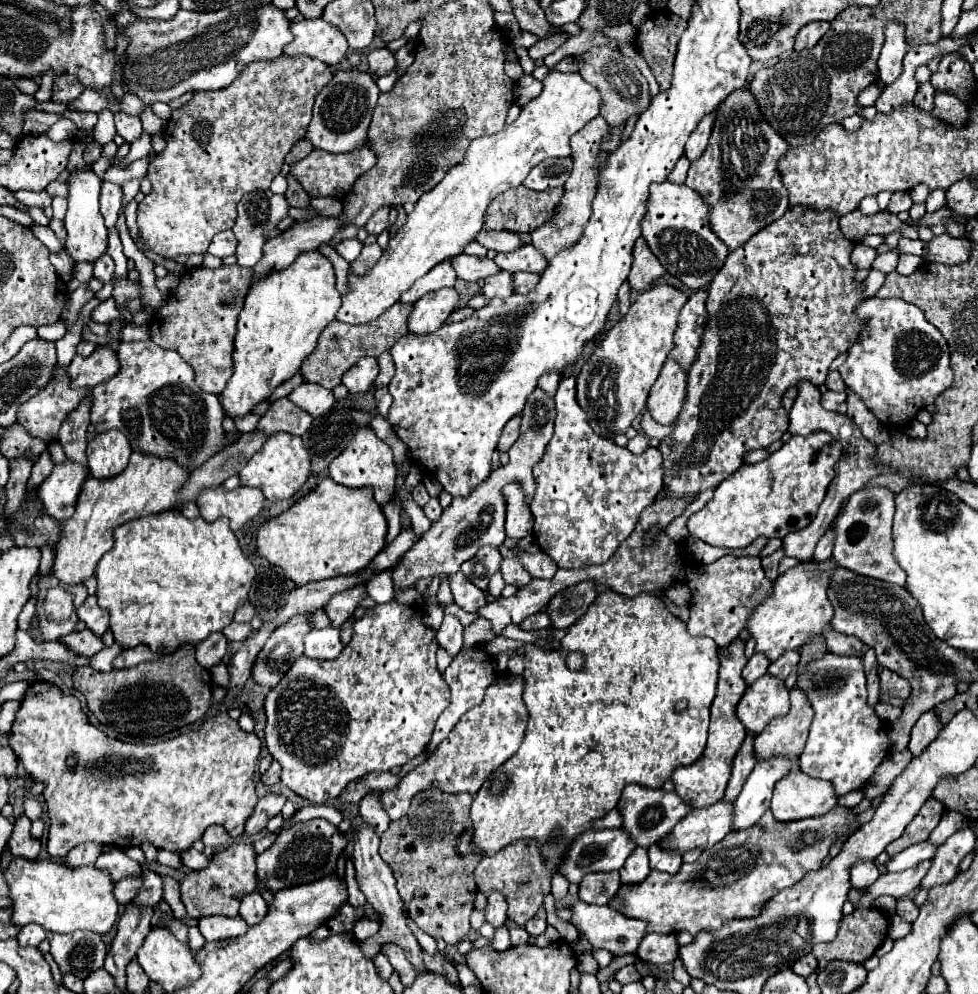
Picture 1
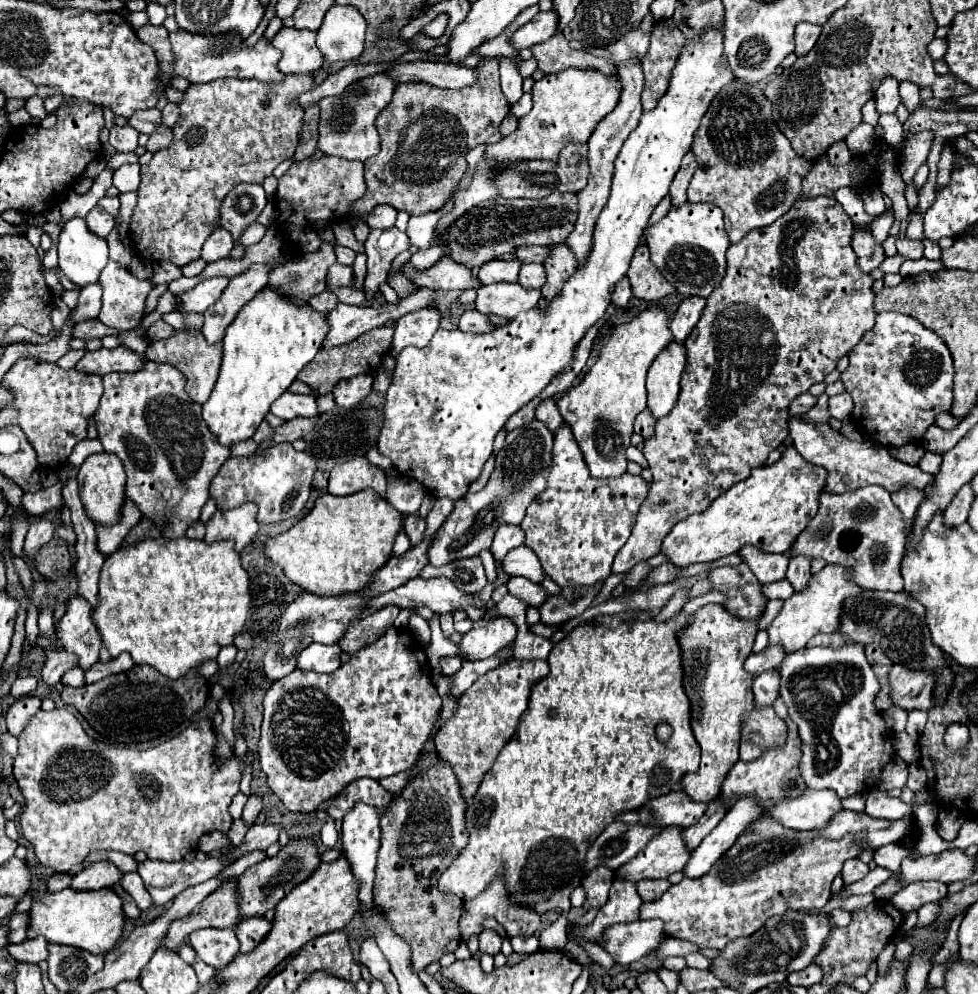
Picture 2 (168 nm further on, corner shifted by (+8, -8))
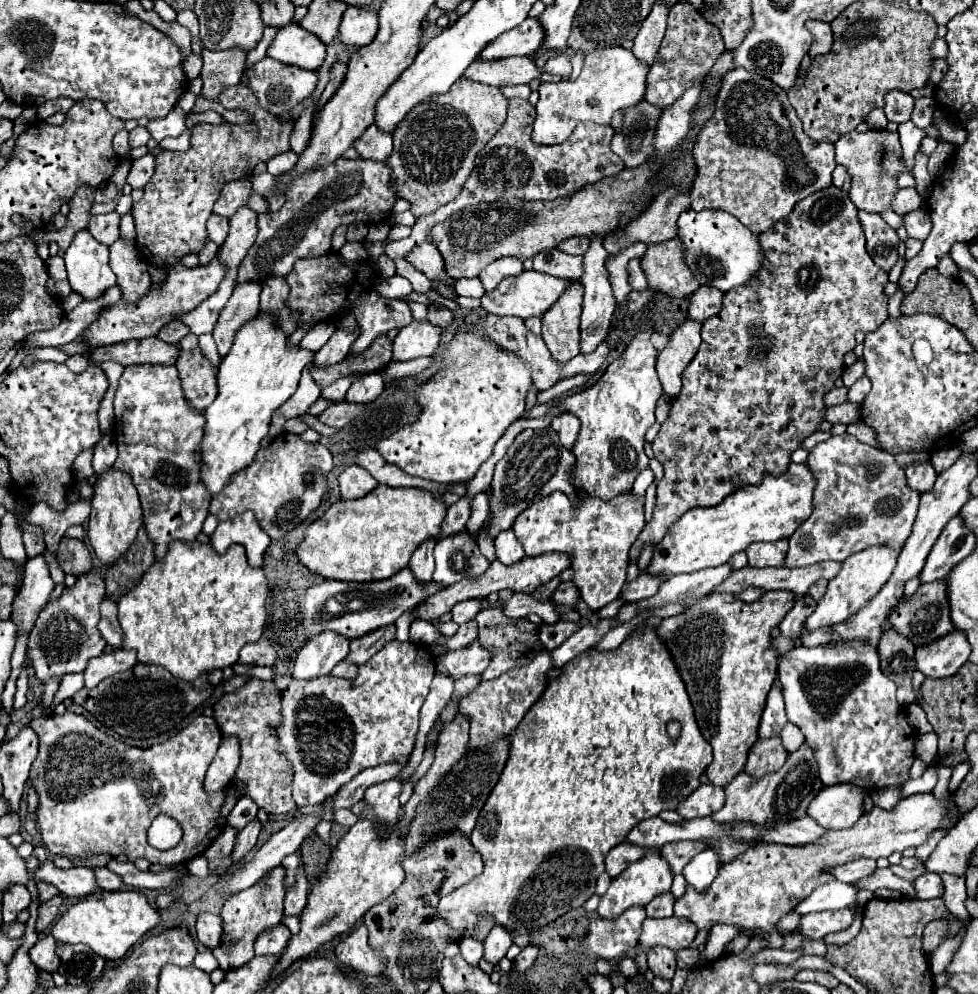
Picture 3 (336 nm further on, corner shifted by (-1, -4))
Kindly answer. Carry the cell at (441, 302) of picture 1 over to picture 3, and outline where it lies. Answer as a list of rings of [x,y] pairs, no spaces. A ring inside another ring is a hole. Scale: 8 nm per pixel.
[[[412,320],[408,326],[400,328],[394,338],[394,360],[412,360],[418,356],[432,356],[440,344],[442,328],[434,326],[430,320]]]

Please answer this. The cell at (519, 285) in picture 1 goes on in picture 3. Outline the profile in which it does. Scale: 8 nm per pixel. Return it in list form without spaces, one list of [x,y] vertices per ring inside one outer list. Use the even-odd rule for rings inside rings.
[[[556,248],[542,250],[542,254],[534,256],[534,270],[542,274],[550,274],[556,278],[580,278],[582,276],[582,258],[568,256]]]

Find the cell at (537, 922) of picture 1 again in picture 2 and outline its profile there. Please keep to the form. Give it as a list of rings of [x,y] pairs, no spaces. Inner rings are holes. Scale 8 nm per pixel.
[[[511,938],[513,952],[517,954],[533,954],[539,950],[539,940],[537,938]]]

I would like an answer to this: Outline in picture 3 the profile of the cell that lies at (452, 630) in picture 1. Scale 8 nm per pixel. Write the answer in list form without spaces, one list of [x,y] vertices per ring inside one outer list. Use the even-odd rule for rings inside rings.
[[[464,600],[464,602],[458,602],[454,608],[452,608],[452,620],[456,624],[464,624],[468,620],[472,620],[476,614],[480,612],[480,604],[478,600]]]

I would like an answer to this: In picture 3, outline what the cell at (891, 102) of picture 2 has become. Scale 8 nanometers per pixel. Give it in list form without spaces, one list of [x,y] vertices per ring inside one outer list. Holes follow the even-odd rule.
[[[892,90],[886,94],[884,112],[890,122],[896,122],[896,124],[908,122],[912,108],[914,108],[914,98],[910,94],[906,94],[902,90]]]

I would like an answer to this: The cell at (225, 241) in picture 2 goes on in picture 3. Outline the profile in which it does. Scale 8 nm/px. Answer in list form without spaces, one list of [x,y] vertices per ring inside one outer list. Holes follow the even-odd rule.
[[[212,214],[208,220],[208,236],[212,242],[216,242],[218,246],[224,244],[224,240],[228,238],[228,218],[220,218],[218,214]]]

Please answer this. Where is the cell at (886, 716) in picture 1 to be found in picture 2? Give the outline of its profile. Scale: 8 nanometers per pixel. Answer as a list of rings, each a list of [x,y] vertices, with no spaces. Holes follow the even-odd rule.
[[[893,706],[891,710],[883,712],[883,718],[895,732],[903,732],[905,724],[907,724],[907,710],[903,710],[899,706]]]

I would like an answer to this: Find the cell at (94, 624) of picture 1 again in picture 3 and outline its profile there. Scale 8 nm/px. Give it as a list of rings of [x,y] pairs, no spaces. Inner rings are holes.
[[[84,574],[72,588],[64,588],[62,596],[40,612],[30,638],[28,656],[34,666],[34,674],[46,682],[50,676],[64,676],[70,672],[84,672],[90,658],[104,654],[106,642],[98,630],[100,612],[98,606],[104,598],[104,580],[94,574]]]

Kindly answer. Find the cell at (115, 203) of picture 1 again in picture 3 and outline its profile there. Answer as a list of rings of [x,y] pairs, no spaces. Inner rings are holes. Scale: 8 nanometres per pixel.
[[[110,212],[110,214],[98,214],[92,216],[88,222],[88,232],[102,244],[112,244],[120,238],[118,232],[118,224],[120,224],[120,214],[118,212]]]

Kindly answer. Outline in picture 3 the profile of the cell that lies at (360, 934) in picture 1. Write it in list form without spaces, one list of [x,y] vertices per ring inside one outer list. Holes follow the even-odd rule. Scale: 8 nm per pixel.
[[[358,926],[348,938],[344,938],[338,948],[336,956],[340,962],[350,966],[352,970],[360,970],[366,976],[382,974],[384,972],[384,958],[376,954],[368,944],[368,930],[366,926]]]

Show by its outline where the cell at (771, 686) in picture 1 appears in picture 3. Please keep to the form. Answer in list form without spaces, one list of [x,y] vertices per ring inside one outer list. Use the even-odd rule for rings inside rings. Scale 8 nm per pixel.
[[[780,736],[776,738],[764,738],[764,742],[756,742],[750,752],[748,752],[748,762],[746,762],[746,772],[762,778],[768,772],[776,772],[778,768],[782,768],[782,764],[786,762],[786,748],[780,740]]]

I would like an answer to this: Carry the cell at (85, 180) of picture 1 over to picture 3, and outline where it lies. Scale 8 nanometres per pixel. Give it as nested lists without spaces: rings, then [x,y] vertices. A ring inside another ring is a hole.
[[[88,230],[76,232],[64,260],[72,290],[86,300],[98,298],[106,288],[116,284],[116,276],[108,266],[108,246],[96,242]]]

